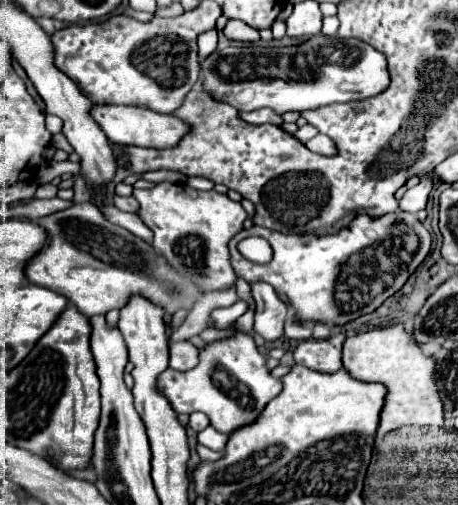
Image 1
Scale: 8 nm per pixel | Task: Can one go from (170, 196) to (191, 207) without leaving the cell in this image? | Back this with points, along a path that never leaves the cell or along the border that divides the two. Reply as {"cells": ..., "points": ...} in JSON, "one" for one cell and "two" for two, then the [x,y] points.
{"cells":"one","points":[[188,210]]}

